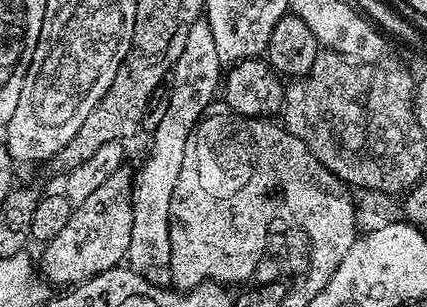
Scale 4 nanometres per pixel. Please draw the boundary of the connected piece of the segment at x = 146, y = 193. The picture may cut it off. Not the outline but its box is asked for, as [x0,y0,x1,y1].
[126,18,224,282]

